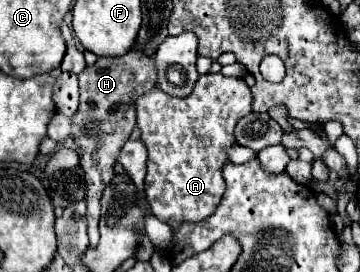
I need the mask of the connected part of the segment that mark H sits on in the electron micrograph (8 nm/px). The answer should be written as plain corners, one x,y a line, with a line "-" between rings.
131,48
125,56
99,58
93,66
87,66
79,74
79,110
71,116
71,136
81,156
81,168
87,182
87,228
89,240
95,246
99,242
99,218
101,218
101,196
115,178
115,164
123,144
129,140
135,128
135,100
149,92
157,84
157,70
153,58

